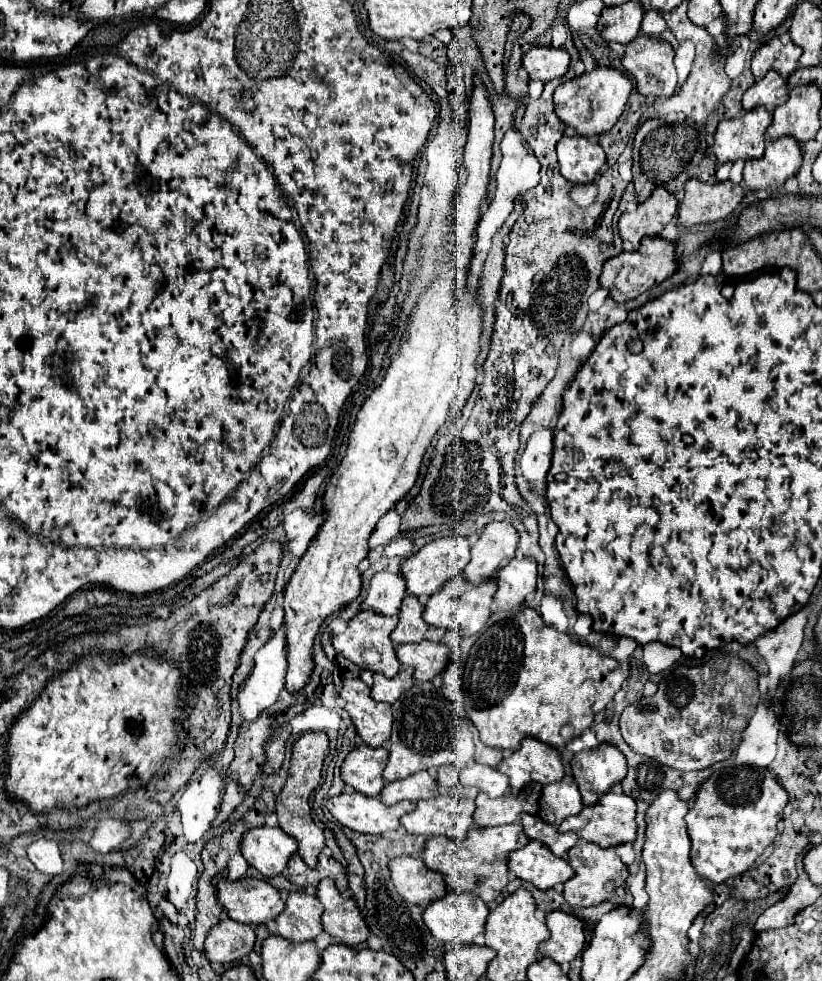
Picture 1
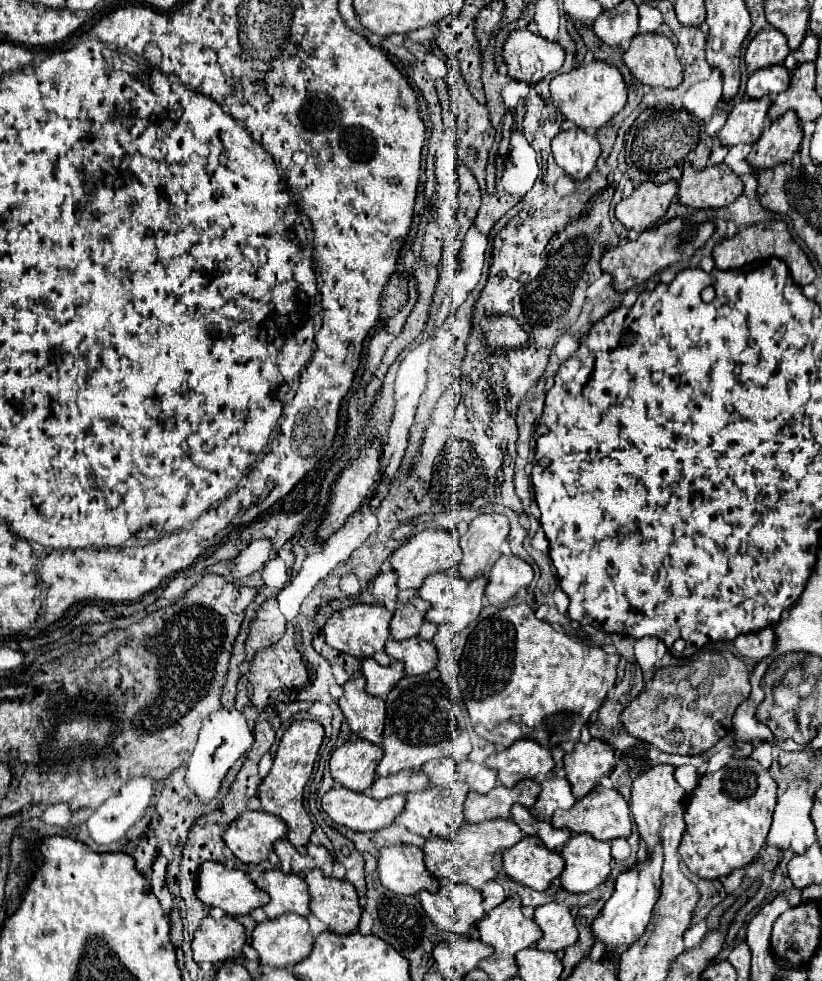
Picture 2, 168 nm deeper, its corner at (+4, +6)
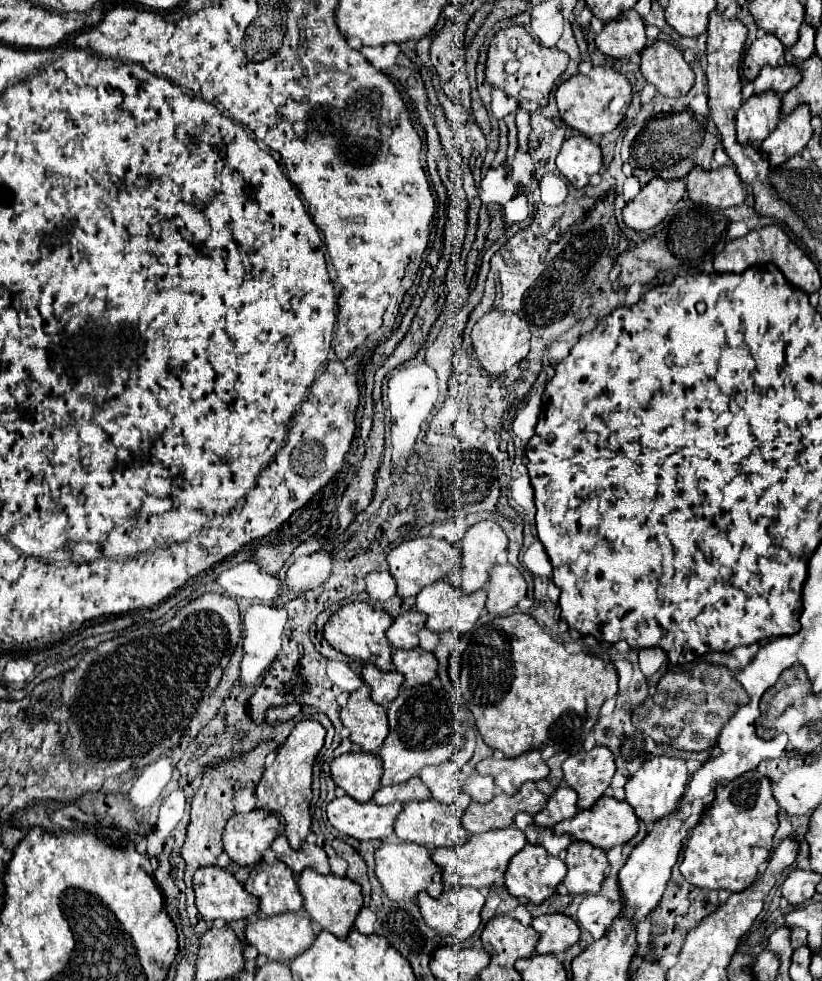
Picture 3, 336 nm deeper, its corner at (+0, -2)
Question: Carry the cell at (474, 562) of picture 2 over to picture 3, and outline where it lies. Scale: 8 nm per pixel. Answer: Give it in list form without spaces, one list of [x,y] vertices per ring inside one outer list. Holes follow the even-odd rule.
[[[478,521],[468,527],[456,547],[462,555],[460,591],[474,593],[486,587],[490,567],[496,565],[498,553],[508,547],[508,537],[498,523]]]

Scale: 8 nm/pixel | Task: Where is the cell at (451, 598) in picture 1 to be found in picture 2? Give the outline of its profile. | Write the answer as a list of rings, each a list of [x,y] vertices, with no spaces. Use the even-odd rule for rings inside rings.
[[[432,573],[430,577],[426,577],[424,585],[418,589],[418,595],[432,605],[432,609],[426,613],[426,619],[438,625],[450,623],[454,631],[466,629],[468,623],[472,623],[482,611],[482,597],[484,597],[486,583],[488,583],[486,577],[476,577],[468,581],[464,577],[454,577],[448,573]]]

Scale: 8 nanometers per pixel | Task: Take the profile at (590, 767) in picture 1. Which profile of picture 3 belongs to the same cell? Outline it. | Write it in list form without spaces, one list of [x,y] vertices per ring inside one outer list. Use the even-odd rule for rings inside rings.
[[[594,747],[592,751],[576,753],[576,755],[568,757],[562,763],[562,769],[564,769],[566,783],[578,793],[578,807],[580,809],[590,809],[604,795],[606,787],[612,781],[614,771],[616,771],[616,767],[614,767],[614,755],[612,755],[612,751],[608,747]]]

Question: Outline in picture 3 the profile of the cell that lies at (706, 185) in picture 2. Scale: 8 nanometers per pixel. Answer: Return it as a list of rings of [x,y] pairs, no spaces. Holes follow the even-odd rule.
[[[694,167],[686,175],[688,197],[694,203],[706,203],[720,209],[742,205],[746,199],[746,189],[736,175],[734,167],[716,167],[704,171],[702,167]]]

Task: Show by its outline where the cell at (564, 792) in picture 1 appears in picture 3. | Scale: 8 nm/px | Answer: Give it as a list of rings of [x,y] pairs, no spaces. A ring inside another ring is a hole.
[[[562,785],[558,787],[550,799],[548,799],[548,805],[534,817],[534,823],[540,825],[540,827],[552,827],[556,825],[558,821],[564,821],[564,819],[572,819],[576,813],[578,813],[578,805],[576,805],[576,791]]]

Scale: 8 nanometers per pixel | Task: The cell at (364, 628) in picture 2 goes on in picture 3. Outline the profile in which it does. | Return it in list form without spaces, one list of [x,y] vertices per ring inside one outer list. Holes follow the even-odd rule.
[[[348,603],[344,607],[340,607],[330,619],[328,623],[324,625],[324,639],[334,647],[338,649],[340,653],[348,655],[348,657],[356,657],[356,659],[362,659],[362,661],[370,661],[374,663],[378,669],[388,669],[390,667],[390,643],[386,639],[386,631],[388,627],[392,625],[392,617],[390,613],[386,613],[384,609],[380,607],[372,607],[368,603]]]

